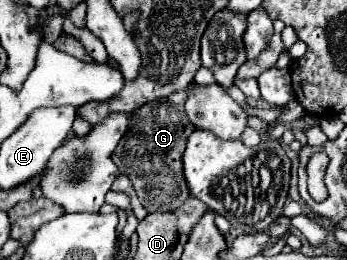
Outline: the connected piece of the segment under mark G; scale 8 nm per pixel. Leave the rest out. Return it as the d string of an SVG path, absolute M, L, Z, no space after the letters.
M191 83L183 91L171 93L167 99L155 99L155 103L145 103L143 107L135 109L131 113L131 127L127 129L127 135L123 135L111 155L119 171L131 179L141 205L149 213L179 209L189 195L183 177L181 155L185 151L187 137L195 131L183 109L191 87L197 87L197 83Z

